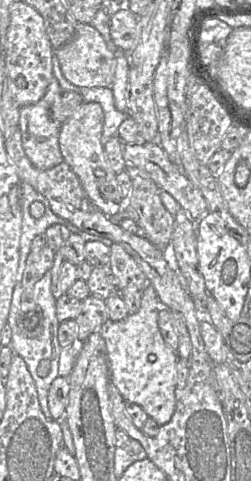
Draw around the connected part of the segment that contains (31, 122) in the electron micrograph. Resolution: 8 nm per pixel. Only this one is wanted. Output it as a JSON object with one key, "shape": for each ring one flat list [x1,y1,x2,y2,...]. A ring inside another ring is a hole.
{"shape":[[54,78,39,102,20,108,19,129,24,152,39,170,50,169,63,161,59,146,62,125,50,113,51,105,61,91]]}

